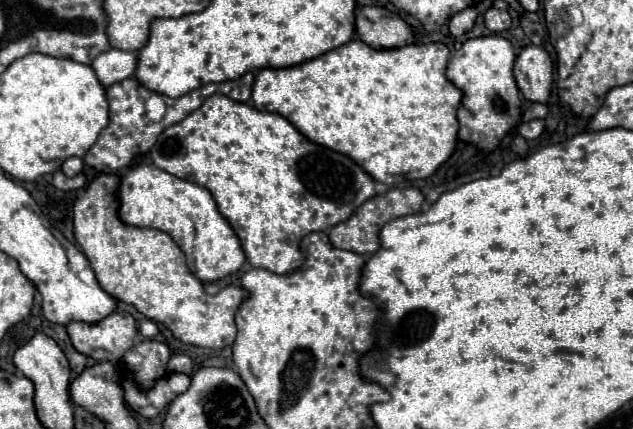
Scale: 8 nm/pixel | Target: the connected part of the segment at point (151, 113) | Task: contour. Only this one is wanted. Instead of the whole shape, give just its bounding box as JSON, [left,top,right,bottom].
[84,72,254,172]

